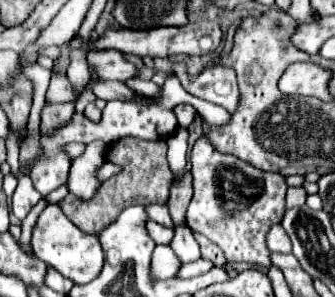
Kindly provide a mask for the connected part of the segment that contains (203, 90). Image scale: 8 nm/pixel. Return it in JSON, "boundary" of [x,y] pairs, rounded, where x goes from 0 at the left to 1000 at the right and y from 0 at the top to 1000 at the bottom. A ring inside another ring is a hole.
{"boundary":[[[522,205],[516,246],[534,259],[552,303],[573,320],[600,333],[618,327],[612,340],[660,354],[678,374],[701,374],[713,347],[713,300],[707,300],[701,246],[684,226],[612,232],[582,273],[564,273],[552,212]]]}

